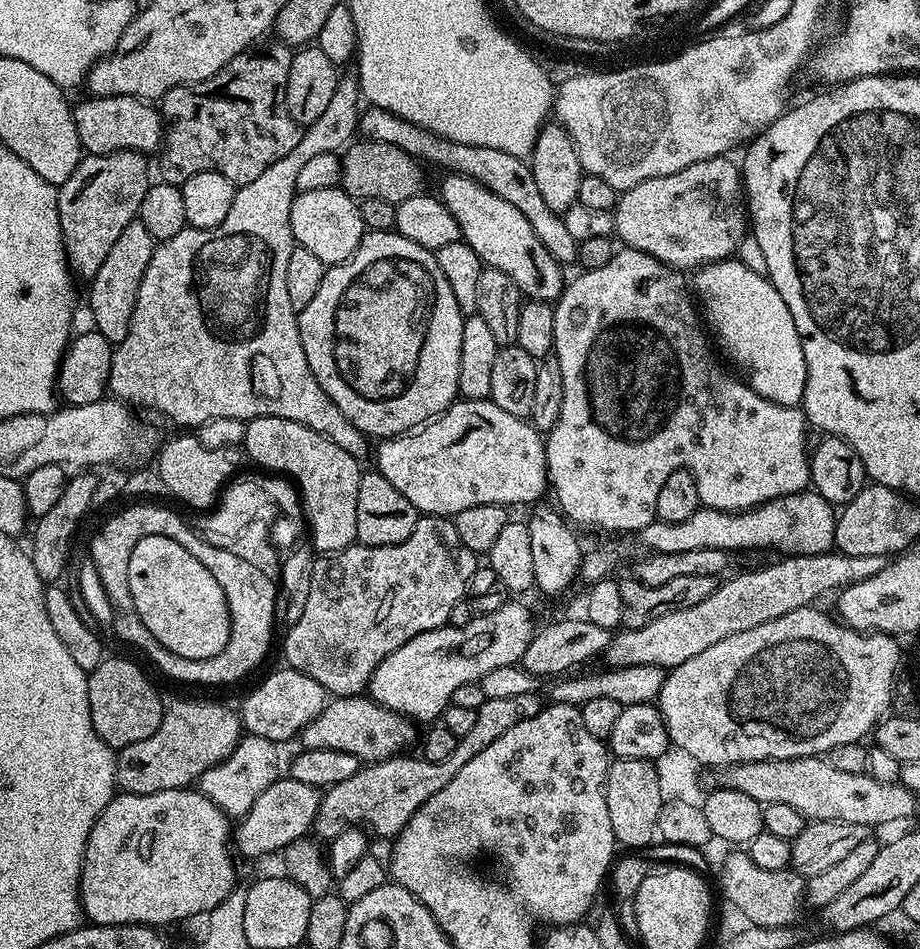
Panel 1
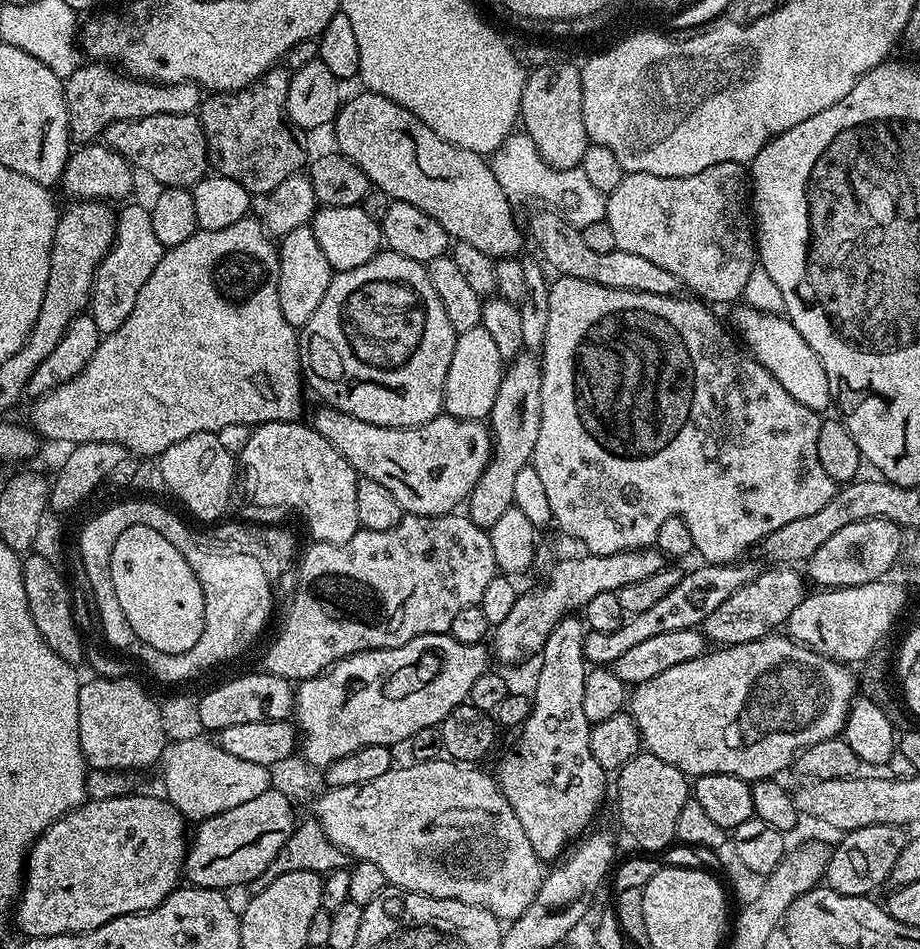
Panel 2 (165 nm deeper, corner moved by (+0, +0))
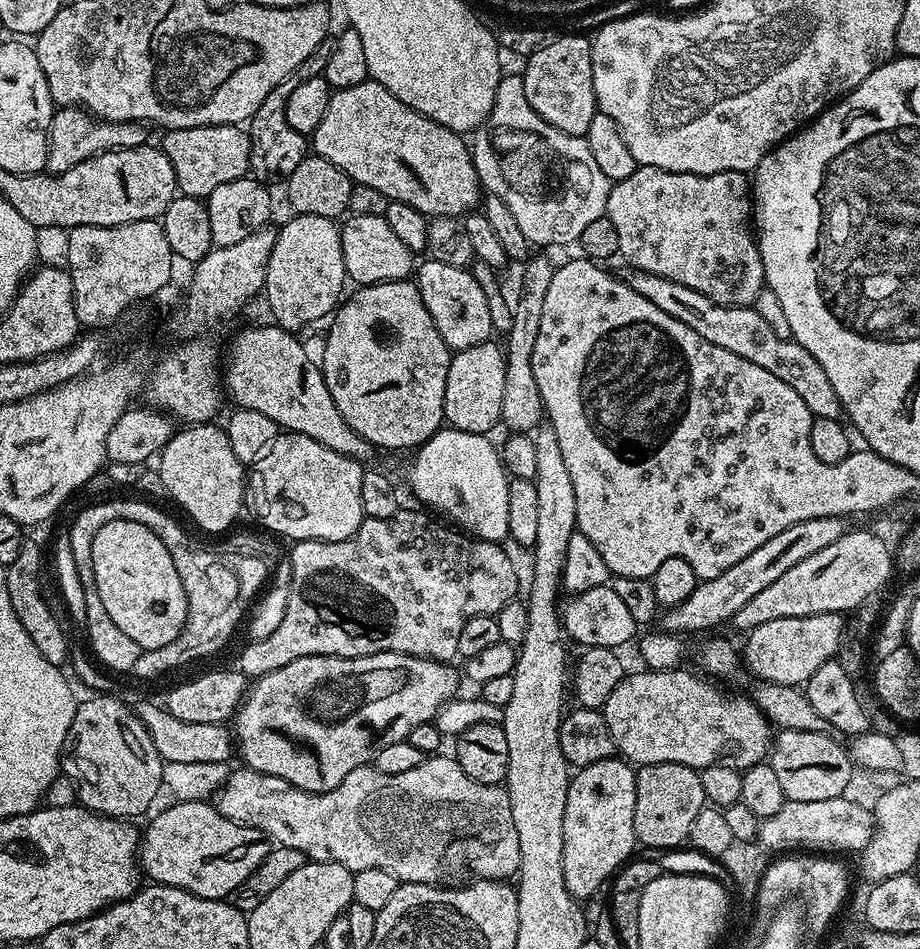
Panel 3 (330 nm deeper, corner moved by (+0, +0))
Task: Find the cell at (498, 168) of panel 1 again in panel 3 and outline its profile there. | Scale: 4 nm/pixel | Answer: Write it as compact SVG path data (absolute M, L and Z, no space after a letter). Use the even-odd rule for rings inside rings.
M633 271L631 275L626 283L642 294L642 298L654 302L658 310L666 310L666 314L670 314L670 318L678 318L678 322L686 322L686 326L690 326L694 334L702 334L706 342L714 342L714 346L722 346L722 350L730 350L730 354L738 354L738 358L746 358L746 362L754 362L754 366L762 366L762 370L770 370L770 374L794 386L794 390L798 390L798 398L806 402L813 417L841 419L838 394L834 394L834 386L830 386L826 370L818 366L818 358L814 358L814 354L810 354L810 350L803 348L797 340L778 338L755 307L719 304L706 298L706 294L698 294L698 290L690 290L690 286L682 286L682 282L670 282L670 278L662 278L658 274Z

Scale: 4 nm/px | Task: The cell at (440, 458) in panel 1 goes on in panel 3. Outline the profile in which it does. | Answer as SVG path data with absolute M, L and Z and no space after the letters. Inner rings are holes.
M268 322L265 328L242 329L233 338L228 357L225 355L222 360L222 384L227 395L228 392L232 395L237 409L245 408L266 414L266 418L274 421L283 431L306 434L306 438L314 438L314 442L322 442L322 446L330 446L330 450L338 454L349 456L352 460L367 461L367 456L374 452L372 445L356 433L350 422L342 418L342 414L338 414L338 406L334 406L334 398L330 398L321 365L308 357L307 350L300 345L300 338L272 322Z

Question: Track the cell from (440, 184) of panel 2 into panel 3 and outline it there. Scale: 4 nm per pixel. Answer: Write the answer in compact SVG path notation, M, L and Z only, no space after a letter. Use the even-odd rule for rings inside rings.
M369 78L358 86L333 91L326 114L322 114L322 122L318 122L310 137L310 144L315 155L326 158L326 162L334 162L334 166L338 166L338 170L346 173L353 182L382 190L388 200L406 202L406 206L414 206L414 210L429 218L463 218L482 200L482 187L472 161L473 153L467 143L464 145L464 140L461 133L418 114L418 110L406 106L406 102L398 102L386 86Z

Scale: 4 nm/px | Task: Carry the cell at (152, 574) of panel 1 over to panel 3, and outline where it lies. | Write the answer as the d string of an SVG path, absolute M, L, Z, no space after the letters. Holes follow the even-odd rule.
M112 521L93 538L94 579L110 619L144 650L169 645L186 622L187 598L162 539L140 522Z

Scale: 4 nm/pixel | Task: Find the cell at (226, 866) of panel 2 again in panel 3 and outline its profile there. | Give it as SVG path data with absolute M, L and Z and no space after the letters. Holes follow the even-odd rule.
M208 800L172 802L170 804L169 808L162 809L161 812L149 822L148 829L146 829L145 832L143 829L142 839L138 844L138 863L143 875L153 884L165 884L166 886L174 886L175 888L185 888L190 894L194 894L198 898L222 900L231 897L232 893L238 890L238 886L242 886L242 882L246 882L246 878L250 878L250 874L254 874L254 870L258 870L258 866L266 858L270 847L268 837L263 836L258 830L254 830L250 826L242 826L238 822L226 818L216 809L215 803L209 802Z

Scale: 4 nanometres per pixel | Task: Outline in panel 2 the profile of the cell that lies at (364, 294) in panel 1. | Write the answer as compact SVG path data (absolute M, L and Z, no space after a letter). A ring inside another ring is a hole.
M381 250L370 262L362 266L354 266L354 270L335 273L326 290L326 298L322 298L318 310L314 310L314 318L305 324L298 339L302 345L302 376L308 384L321 396L323 403L329 408L337 408L362 422L370 422L374 426L387 428L413 428L419 424L430 422L441 415L444 406L444 387L446 386L446 370L450 370L450 358L454 354L454 342L457 332L450 326L450 318L446 318L446 306L442 306L442 298L438 298L438 290L434 290L434 282L430 282L427 267L414 258L402 258L402 254Z

